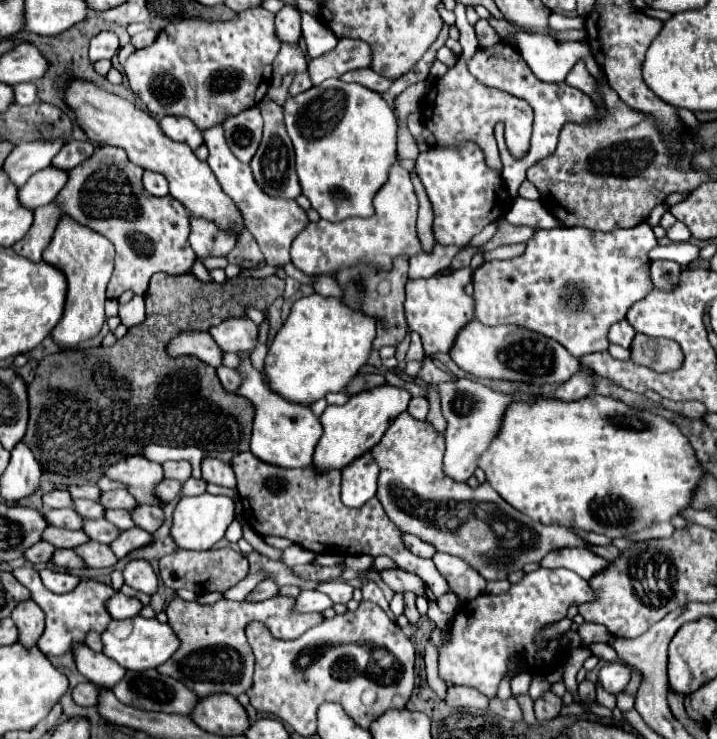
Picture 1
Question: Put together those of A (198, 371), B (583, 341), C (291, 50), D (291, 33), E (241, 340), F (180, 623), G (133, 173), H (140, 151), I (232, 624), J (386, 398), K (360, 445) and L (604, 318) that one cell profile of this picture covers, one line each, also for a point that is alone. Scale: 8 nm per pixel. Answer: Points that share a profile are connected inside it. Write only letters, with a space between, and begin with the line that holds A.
A
B L
C
D
E
F I
G
H
J K

